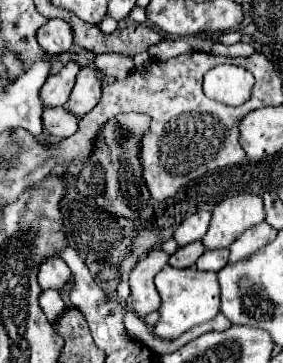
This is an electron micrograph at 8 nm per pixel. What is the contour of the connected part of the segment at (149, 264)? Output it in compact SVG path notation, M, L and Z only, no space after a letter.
M154 247L148 255L140 257L136 267L128 275L130 283L130 303L136 315L144 317L146 313L152 313L160 305L160 295L154 285L156 273L168 263L168 255L160 249Z

